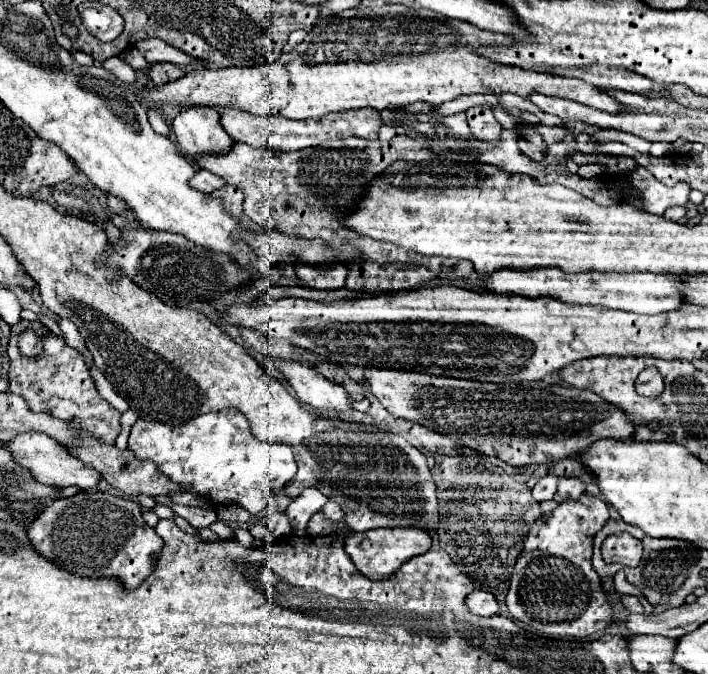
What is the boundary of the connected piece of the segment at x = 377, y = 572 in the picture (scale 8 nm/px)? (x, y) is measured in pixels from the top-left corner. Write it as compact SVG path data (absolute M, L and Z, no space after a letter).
M396 527L396 529L370 529L370 533L354 533L346 539L346 553L350 553L354 565L360 573L372 579L390 577L404 561L414 555L426 553L432 547L432 535L428 529L418 527Z

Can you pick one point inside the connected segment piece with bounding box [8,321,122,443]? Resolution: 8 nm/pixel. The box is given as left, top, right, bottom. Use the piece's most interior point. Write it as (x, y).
(60, 383)

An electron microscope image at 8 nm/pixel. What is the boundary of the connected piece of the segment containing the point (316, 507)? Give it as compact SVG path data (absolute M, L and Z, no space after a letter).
M312 487L312 489L304 489L302 495L298 495L286 509L286 515L294 527L296 535L306 535L306 525L308 519L322 509L322 505L326 505L328 499L320 493L320 489Z

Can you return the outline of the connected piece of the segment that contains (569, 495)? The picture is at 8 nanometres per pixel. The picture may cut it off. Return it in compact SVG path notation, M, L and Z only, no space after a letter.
M560 477L556 495L560 495L560 499L578 499L584 493L584 489L586 489L586 485L584 485L582 479L578 479L578 477Z

